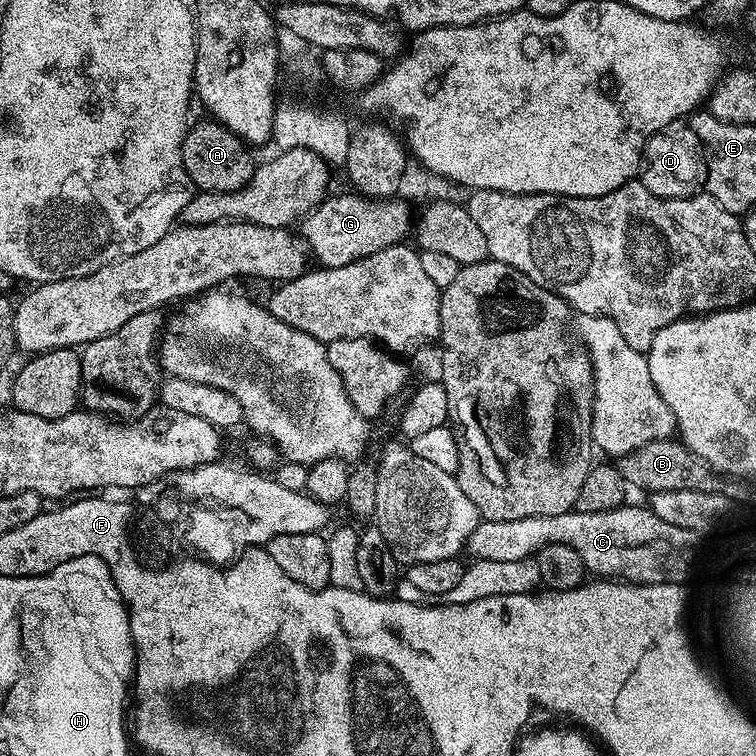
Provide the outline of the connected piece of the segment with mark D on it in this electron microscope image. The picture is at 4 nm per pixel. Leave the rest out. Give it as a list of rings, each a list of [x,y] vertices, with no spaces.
[[[687,123],[667,124],[644,145],[642,171],[638,180],[646,186],[646,190],[650,190],[650,194],[684,200],[688,196],[697,195],[705,187],[707,174],[708,163],[704,161],[704,147]]]

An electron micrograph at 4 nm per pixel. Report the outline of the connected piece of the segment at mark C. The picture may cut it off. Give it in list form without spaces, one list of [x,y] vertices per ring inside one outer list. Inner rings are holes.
[[[621,506],[608,512],[577,512],[566,514],[538,514],[534,518],[514,518],[510,522],[494,522],[481,519],[480,525],[470,534],[466,545],[469,557],[490,562],[518,562],[535,557],[542,546],[551,544],[565,544],[574,546],[578,550],[578,558],[582,558],[585,569],[600,578],[612,578],[612,570],[622,568],[622,556],[626,546],[636,546],[648,540],[654,540],[662,534],[670,532],[660,530],[662,526],[656,524],[658,515],[648,506],[643,508],[628,508]]]

